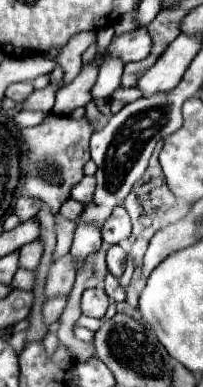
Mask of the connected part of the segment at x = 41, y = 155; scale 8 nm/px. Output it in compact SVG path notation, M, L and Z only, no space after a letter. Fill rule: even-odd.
M58 115L48 117L38 127L22 129L20 141L26 145L26 155L28 155L24 189L26 189L28 195L44 201L52 209L52 213L56 217L56 223L60 225L58 247L56 247L54 259L58 259L58 257L62 257L70 251L70 243L72 243L76 223L70 221L70 219L64 219L60 215L60 207L70 197L72 187L84 177L84 165L90 159L90 149L88 149L90 135L92 135L92 127L88 125L86 119L76 121L76 119L58 117Z

